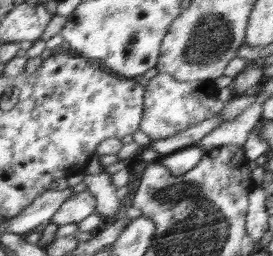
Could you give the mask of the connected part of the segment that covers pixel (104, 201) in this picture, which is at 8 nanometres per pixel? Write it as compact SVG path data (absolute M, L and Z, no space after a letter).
M101 171L99 174L84 173L84 182L86 182L86 191L94 194L96 198L95 213L104 214L108 218L118 218L120 209L120 199L116 195L117 187L112 183L110 173Z

